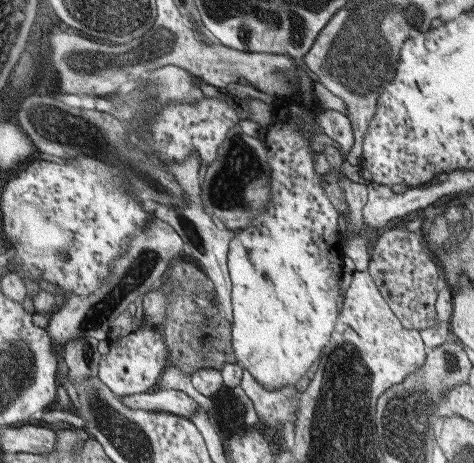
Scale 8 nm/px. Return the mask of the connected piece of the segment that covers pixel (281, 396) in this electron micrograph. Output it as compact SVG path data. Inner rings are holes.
M243 370L243 377L239 385L246 396L252 400L257 415L268 428L281 432L286 422L296 422L299 404L293 396L297 393L300 395L300 393L295 386L266 390L246 370Z

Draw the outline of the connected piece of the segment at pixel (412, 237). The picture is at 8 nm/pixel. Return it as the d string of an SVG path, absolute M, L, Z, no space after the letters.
M386 228L380 231L379 236L371 258L371 270L378 277L376 284L391 305L392 312L403 321L404 328L419 331L423 343L435 350L447 341L446 338L450 338L448 320L453 314L447 283L442 276L438 282L438 268L422 250L414 232Z

